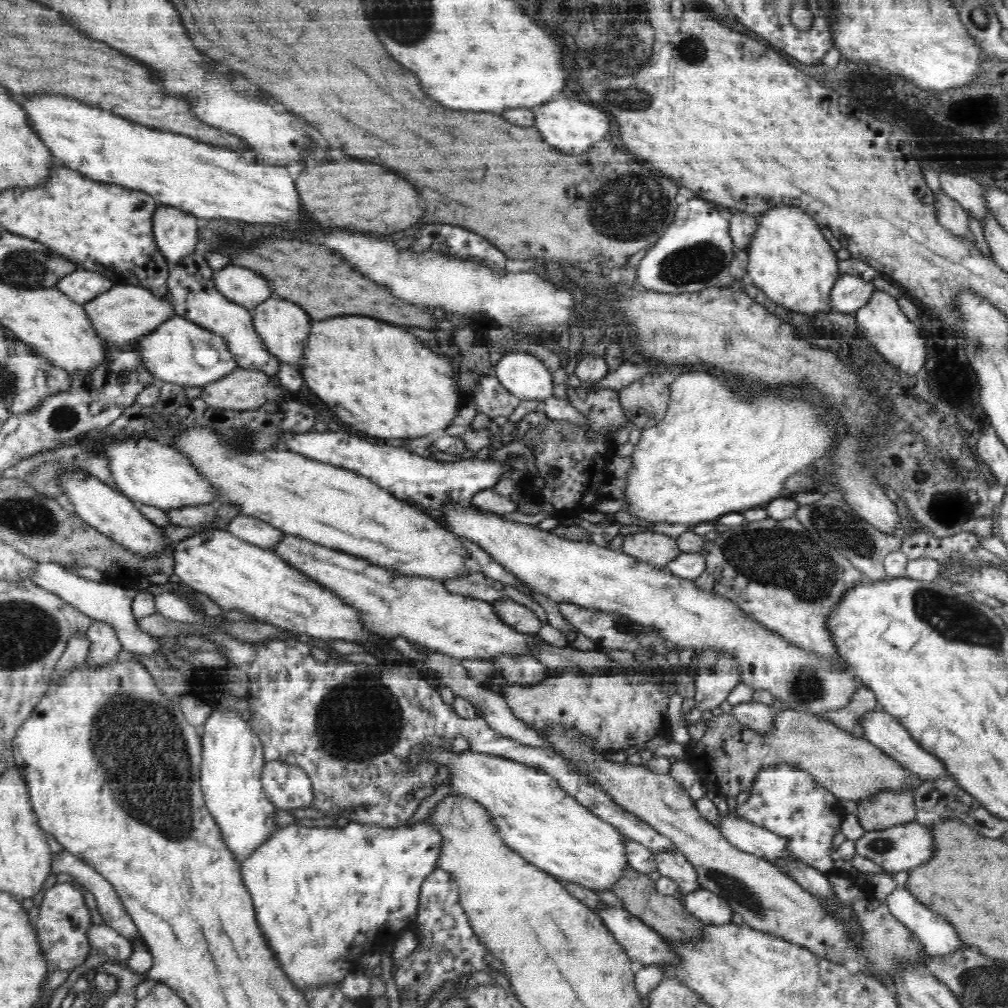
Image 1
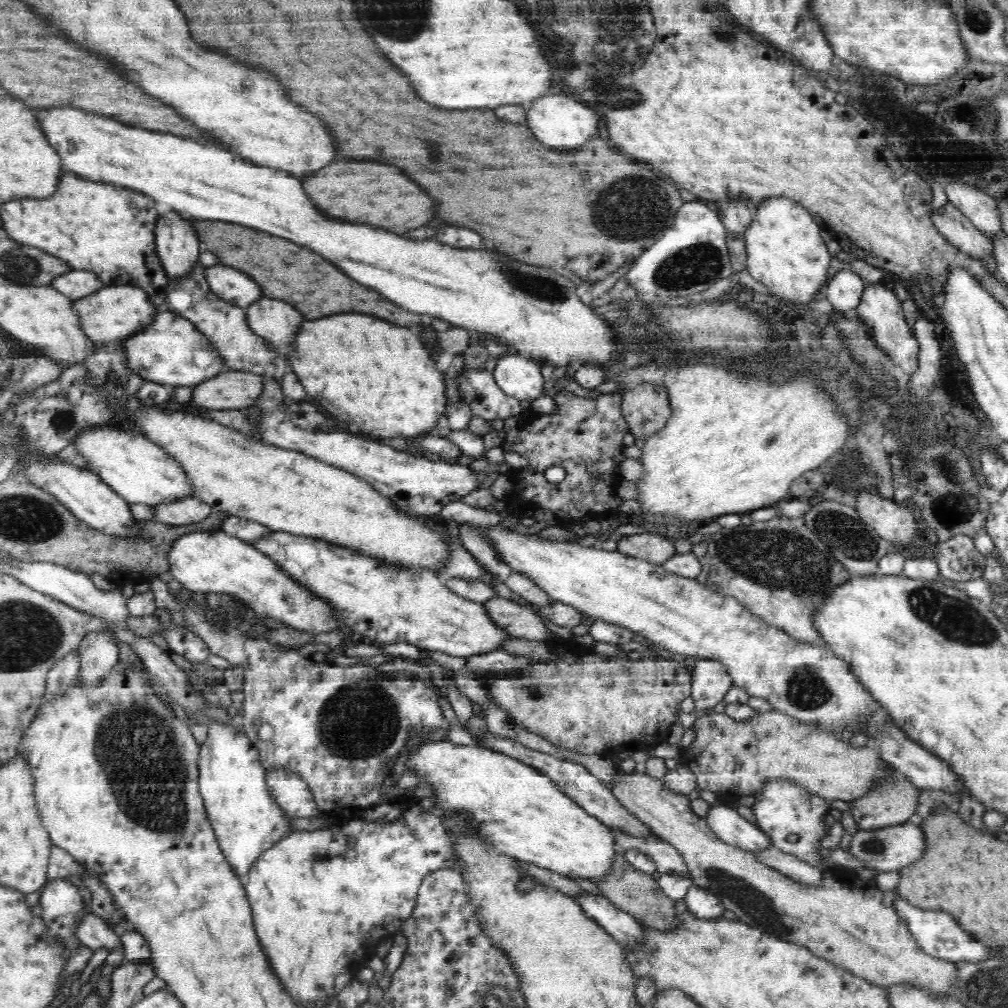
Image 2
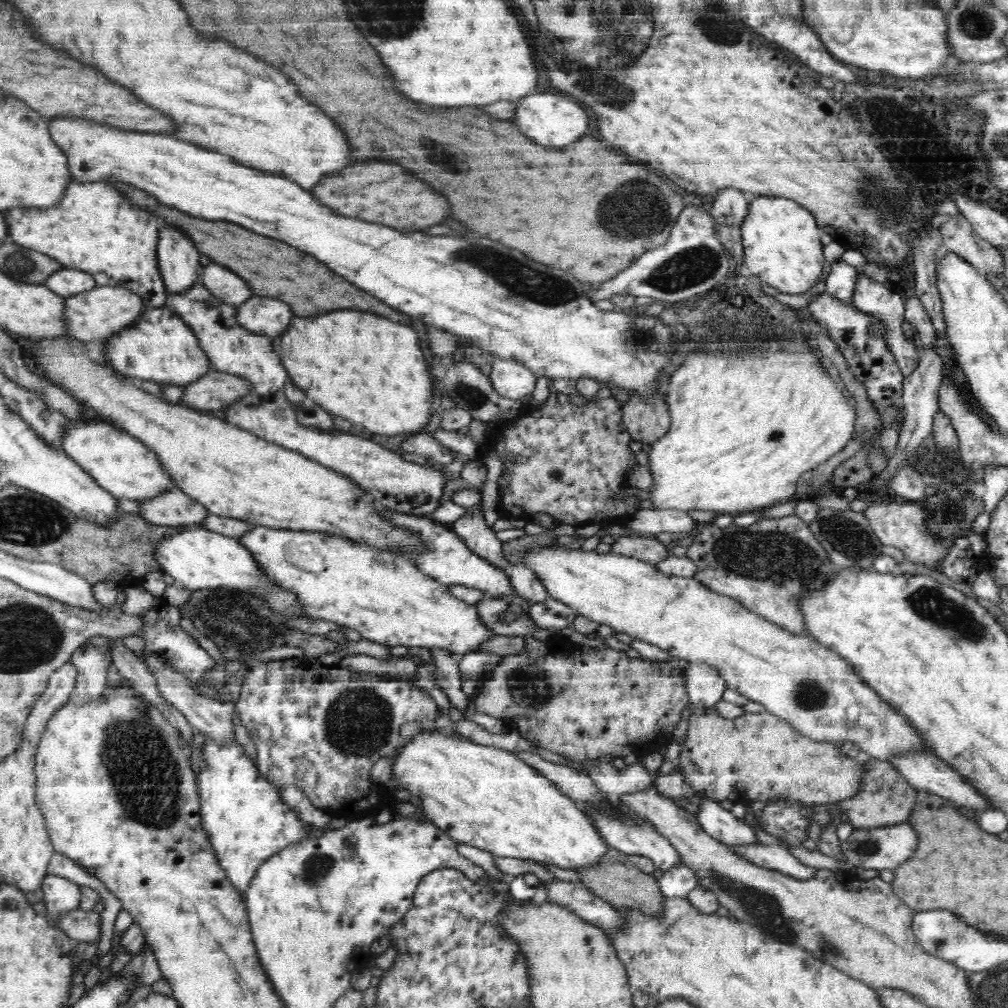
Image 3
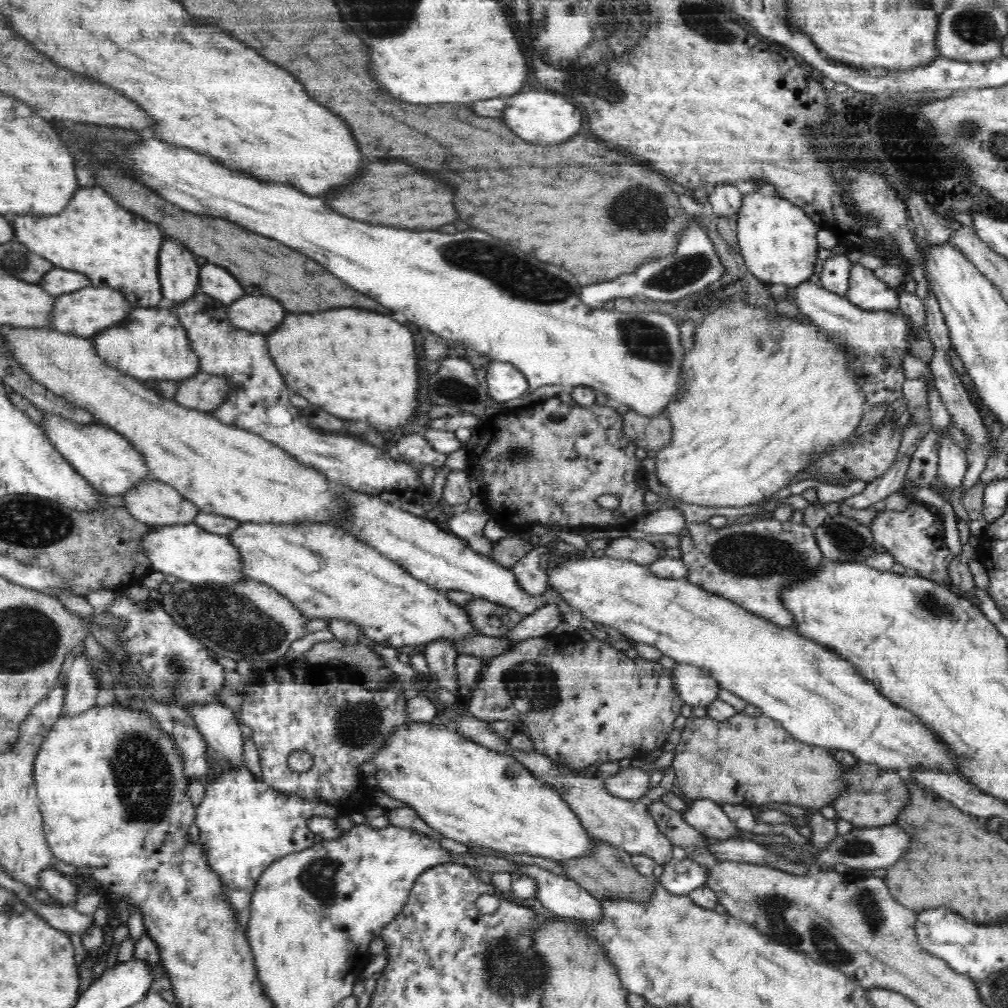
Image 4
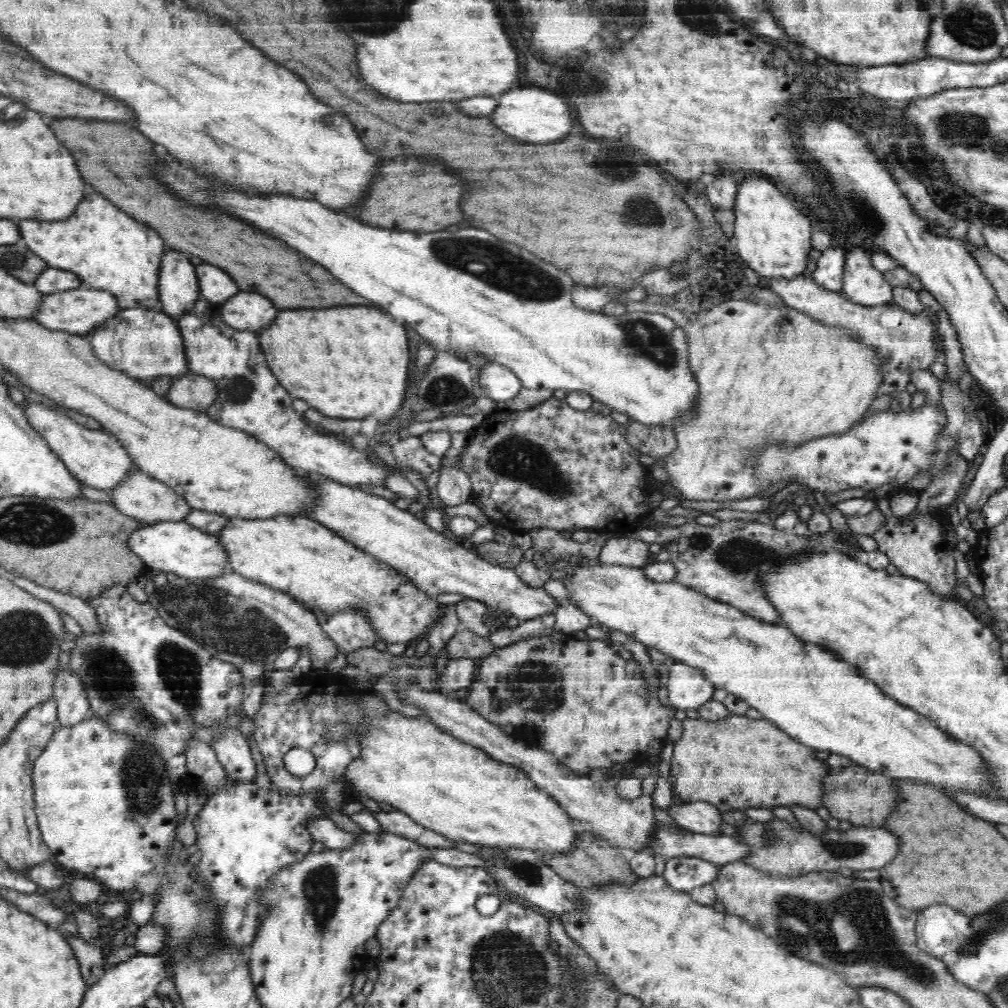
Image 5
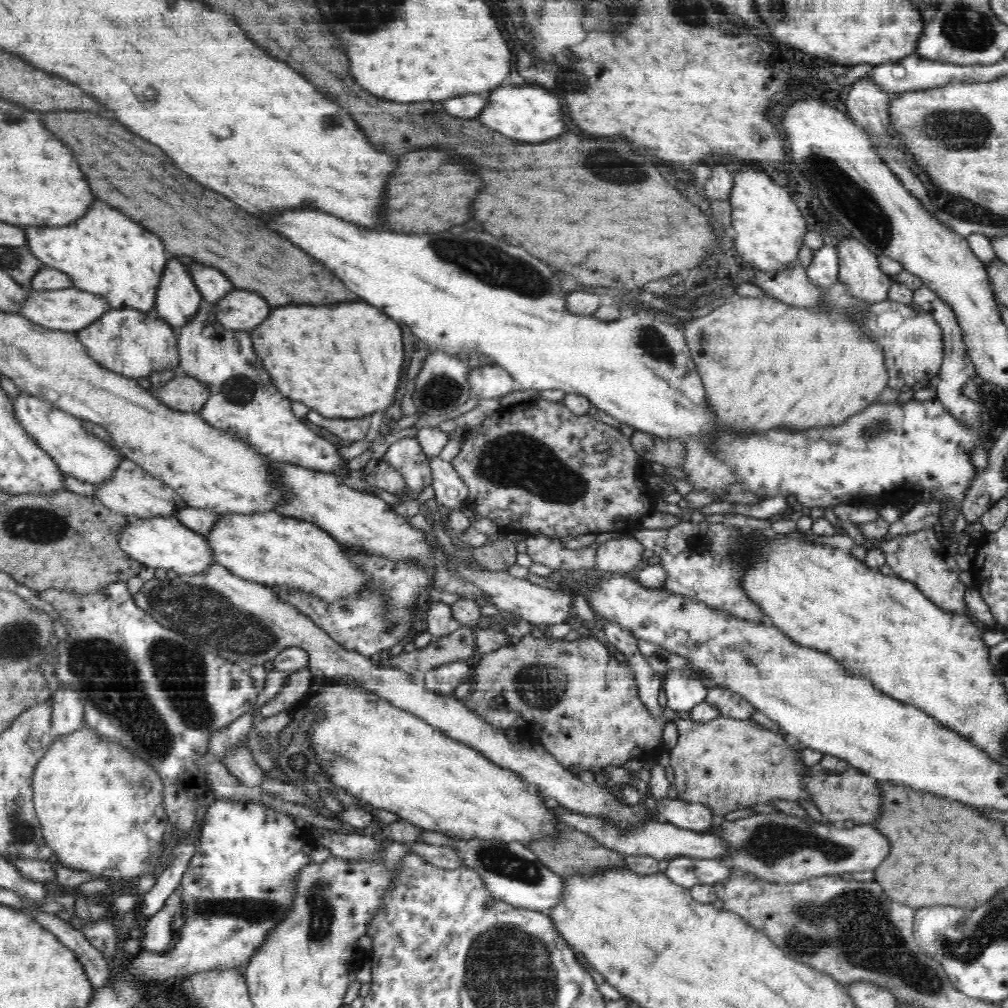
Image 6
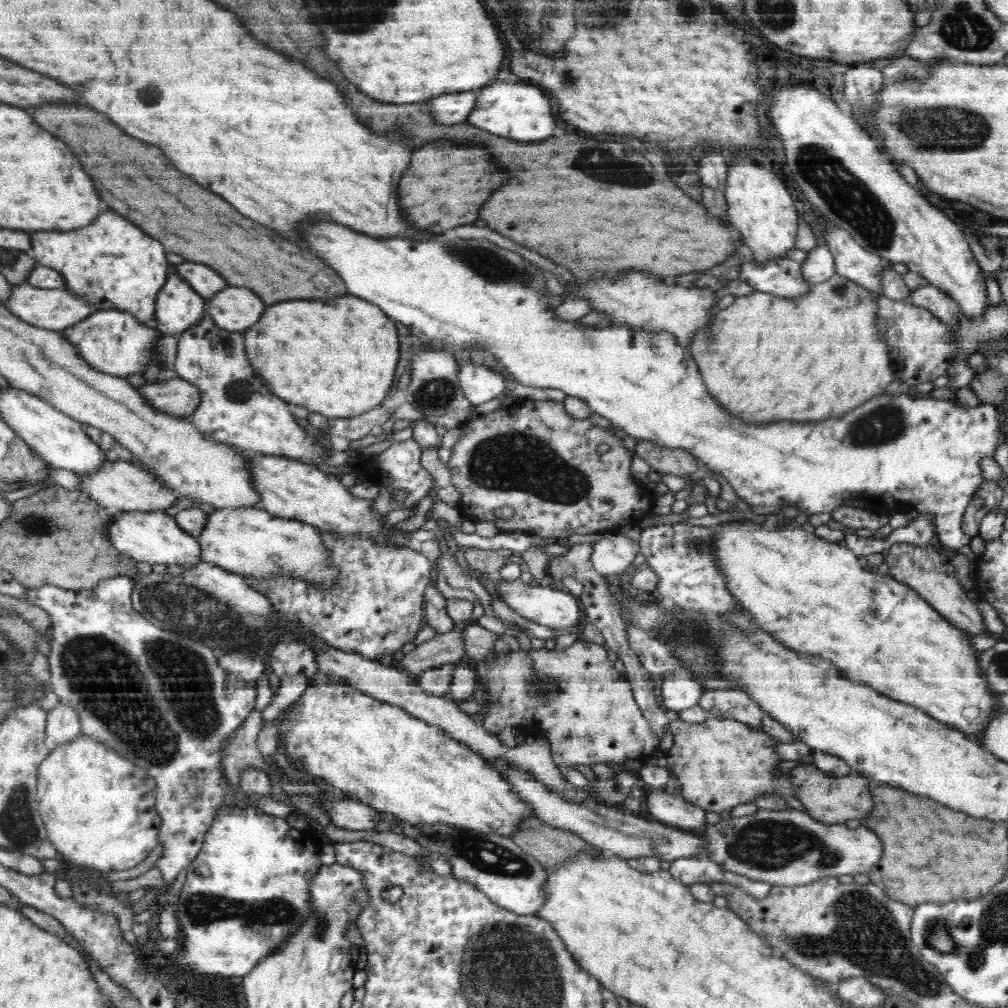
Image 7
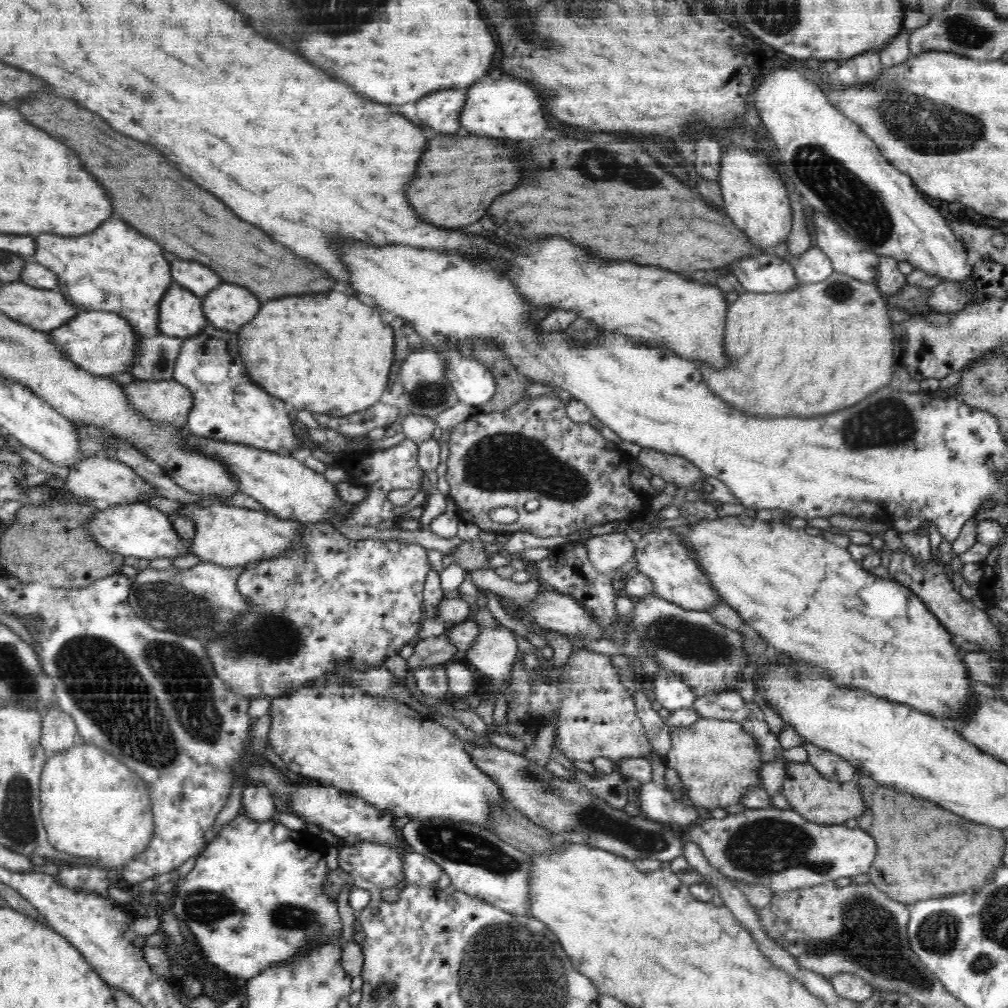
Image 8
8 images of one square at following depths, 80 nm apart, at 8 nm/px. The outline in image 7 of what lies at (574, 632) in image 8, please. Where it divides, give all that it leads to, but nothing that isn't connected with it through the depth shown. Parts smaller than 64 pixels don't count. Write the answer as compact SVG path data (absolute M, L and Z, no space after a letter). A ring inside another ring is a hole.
M502 578L502 586L498 590L504 598L504 602L510 608L514 609L520 616L539 625L550 627L550 629L565 629L570 627L582 627L585 619L584 612L577 597L572 595L563 587L552 590L552 586L541 586L534 584L530 586L528 583L520 582L520 578L508 582Z

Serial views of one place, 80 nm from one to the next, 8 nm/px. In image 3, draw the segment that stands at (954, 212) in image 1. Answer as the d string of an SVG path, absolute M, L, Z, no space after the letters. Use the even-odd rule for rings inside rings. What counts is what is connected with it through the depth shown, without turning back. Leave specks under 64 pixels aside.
M962 215L949 216L936 220L942 233L944 246L969 260L980 272L994 272L1000 280L1005 280L1001 270L1000 251L987 240L980 238L968 219Z

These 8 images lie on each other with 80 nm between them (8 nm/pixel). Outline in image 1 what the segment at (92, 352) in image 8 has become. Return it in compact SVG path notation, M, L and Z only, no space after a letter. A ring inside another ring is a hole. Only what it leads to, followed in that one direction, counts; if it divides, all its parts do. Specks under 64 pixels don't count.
M176 314L146 338L140 339L134 349L144 368L156 381L173 382L180 386L203 387L223 379L239 367L222 336L211 329L200 328L200 325Z

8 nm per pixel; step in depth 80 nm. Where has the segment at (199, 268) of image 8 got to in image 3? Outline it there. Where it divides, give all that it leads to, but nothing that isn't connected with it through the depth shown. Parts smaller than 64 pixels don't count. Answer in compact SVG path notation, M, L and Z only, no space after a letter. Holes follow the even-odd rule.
M211 262L202 266L199 275L202 286L216 298L222 299L226 305L238 306L254 297L243 278L219 264Z

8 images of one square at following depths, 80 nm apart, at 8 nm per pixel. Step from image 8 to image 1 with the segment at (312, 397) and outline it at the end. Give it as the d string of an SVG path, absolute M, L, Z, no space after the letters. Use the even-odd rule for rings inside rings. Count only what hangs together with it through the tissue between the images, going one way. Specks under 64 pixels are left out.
M366 316L312 321L311 330L312 336L306 338L302 359L296 364L306 386L314 390L330 410L338 412L340 420L352 426L364 424L364 434L380 438L420 438L434 430L446 430L459 414L460 396L456 394L456 376L450 360L422 346L414 334Z

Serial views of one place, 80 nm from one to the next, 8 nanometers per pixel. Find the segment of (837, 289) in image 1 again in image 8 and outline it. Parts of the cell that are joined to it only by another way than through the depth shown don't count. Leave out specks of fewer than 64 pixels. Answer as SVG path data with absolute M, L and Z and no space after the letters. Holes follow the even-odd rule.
M816 246L805 250L793 267L798 283L803 285L822 282L835 271L831 260Z

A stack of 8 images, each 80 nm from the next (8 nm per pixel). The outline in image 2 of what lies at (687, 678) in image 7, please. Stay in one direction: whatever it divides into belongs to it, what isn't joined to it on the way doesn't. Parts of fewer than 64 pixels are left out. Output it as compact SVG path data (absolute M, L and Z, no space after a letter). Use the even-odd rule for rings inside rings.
M697 659L692 671L690 696L695 710L703 714L708 708L714 708L718 702L722 702L732 685L725 664L715 660Z

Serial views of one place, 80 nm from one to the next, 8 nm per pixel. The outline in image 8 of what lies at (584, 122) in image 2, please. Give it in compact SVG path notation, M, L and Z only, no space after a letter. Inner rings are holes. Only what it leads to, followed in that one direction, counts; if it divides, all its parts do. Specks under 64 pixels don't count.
M492 80L468 88L464 106L460 111L460 124L469 134L512 138L512 140L536 140L548 128L542 102L538 92L532 86L526 86L516 80Z

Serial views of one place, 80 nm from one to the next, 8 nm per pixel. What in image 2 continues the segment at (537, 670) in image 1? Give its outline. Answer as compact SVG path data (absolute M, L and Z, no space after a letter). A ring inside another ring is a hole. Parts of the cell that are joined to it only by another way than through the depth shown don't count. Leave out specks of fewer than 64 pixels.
M496 650L466 658L464 670L475 678L478 672L479 674L496 672L502 676L526 668L531 662L531 659L524 656L512 656L504 650Z

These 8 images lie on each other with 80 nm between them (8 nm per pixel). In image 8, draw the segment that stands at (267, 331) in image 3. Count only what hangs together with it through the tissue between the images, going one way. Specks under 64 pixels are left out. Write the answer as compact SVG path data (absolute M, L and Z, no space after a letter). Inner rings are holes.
M232 283L216 286L202 299L207 322L220 330L238 330L260 310L260 300L256 296Z

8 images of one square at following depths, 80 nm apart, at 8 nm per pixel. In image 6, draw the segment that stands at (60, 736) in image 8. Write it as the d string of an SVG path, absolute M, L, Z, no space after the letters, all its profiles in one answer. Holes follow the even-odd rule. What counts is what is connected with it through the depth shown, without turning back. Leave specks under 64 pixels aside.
M70 685L55 687L52 700L51 740L55 741L64 733L76 732L83 726L84 709L79 693Z

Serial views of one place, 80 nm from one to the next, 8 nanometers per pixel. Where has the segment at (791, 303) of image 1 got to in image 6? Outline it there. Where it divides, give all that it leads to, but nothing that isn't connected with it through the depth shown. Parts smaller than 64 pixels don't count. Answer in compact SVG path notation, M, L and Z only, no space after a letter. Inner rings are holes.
M736 167L730 191L731 226L736 231L735 245L744 260L760 271L774 272L799 264L798 251L804 245L808 225L792 196L766 172Z

